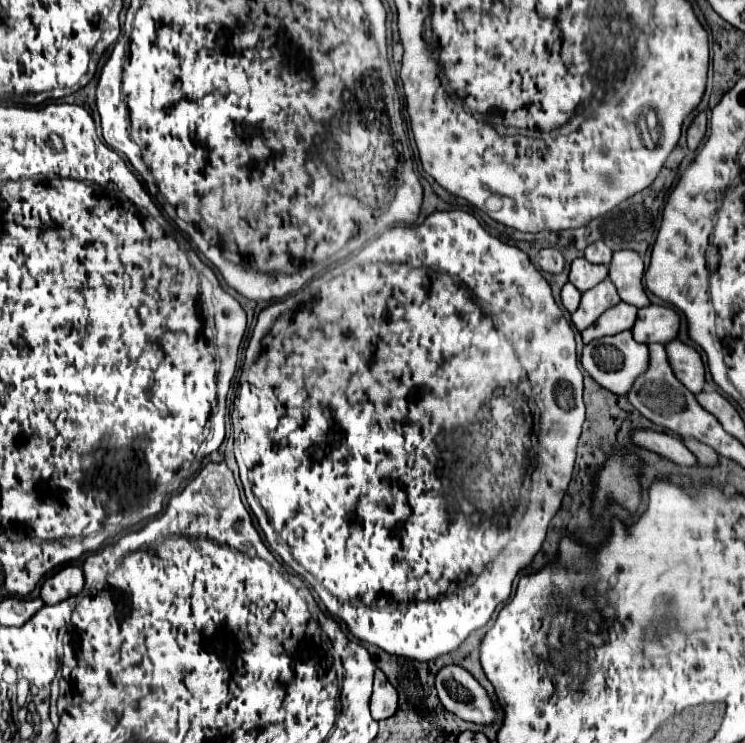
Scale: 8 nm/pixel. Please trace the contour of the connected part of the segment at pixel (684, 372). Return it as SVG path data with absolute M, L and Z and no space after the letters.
M678 339L668 343L666 349L668 349L668 357L670 357L676 377L692 393L700 393L706 383L706 371L704 371L704 363L702 363L700 353L694 347L690 347Z

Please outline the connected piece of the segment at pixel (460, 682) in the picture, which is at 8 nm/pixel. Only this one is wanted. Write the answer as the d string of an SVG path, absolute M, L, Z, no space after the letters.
M448 665L436 675L436 689L442 705L464 721L492 725L496 711L486 689L460 665Z

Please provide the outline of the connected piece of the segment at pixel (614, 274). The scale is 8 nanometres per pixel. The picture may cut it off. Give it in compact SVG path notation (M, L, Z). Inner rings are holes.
M616 251L610 263L610 281L616 285L624 303L644 307L650 305L650 299L642 287L644 261L636 251Z

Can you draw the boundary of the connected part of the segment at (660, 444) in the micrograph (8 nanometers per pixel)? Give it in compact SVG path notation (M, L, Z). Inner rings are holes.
M634 431L634 443L642 449L650 449L650 451L656 451L668 459L672 459L674 463L678 465L686 465L686 467L692 467L692 465L698 465L698 459L696 455L684 447L684 443L676 437L670 437L666 433L656 433L656 431Z

